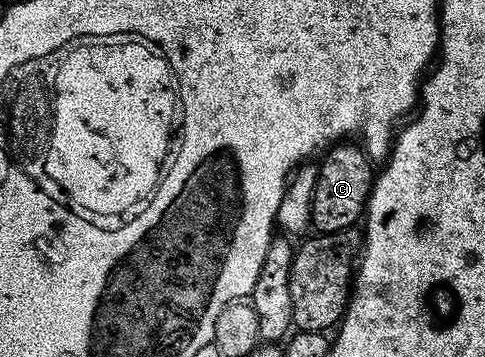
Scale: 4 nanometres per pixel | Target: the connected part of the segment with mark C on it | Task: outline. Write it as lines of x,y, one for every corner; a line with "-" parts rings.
336,142
323,153
324,161
319,161
318,182
314,186
314,198
312,199
311,227
317,233
342,232
353,227
356,219
359,221
365,215
368,206
368,196
372,193
372,181
374,179
374,164
369,153
365,152
359,143

